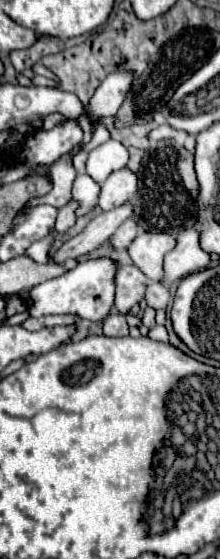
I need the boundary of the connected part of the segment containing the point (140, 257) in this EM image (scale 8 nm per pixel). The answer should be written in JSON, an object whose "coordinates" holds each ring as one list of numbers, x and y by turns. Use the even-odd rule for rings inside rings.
{"coordinates":[[142,232,128,248,132,262,154,282,164,278,164,256,174,250,176,238,166,232]]}

